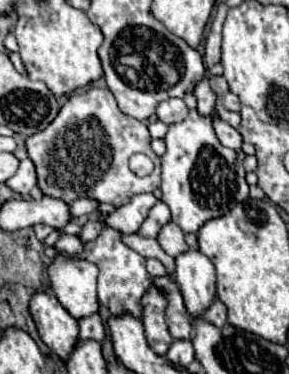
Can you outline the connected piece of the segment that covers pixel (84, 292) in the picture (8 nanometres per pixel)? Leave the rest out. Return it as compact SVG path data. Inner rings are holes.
M61 252L51 260L47 270L51 290L73 318L79 320L99 310L95 264Z

